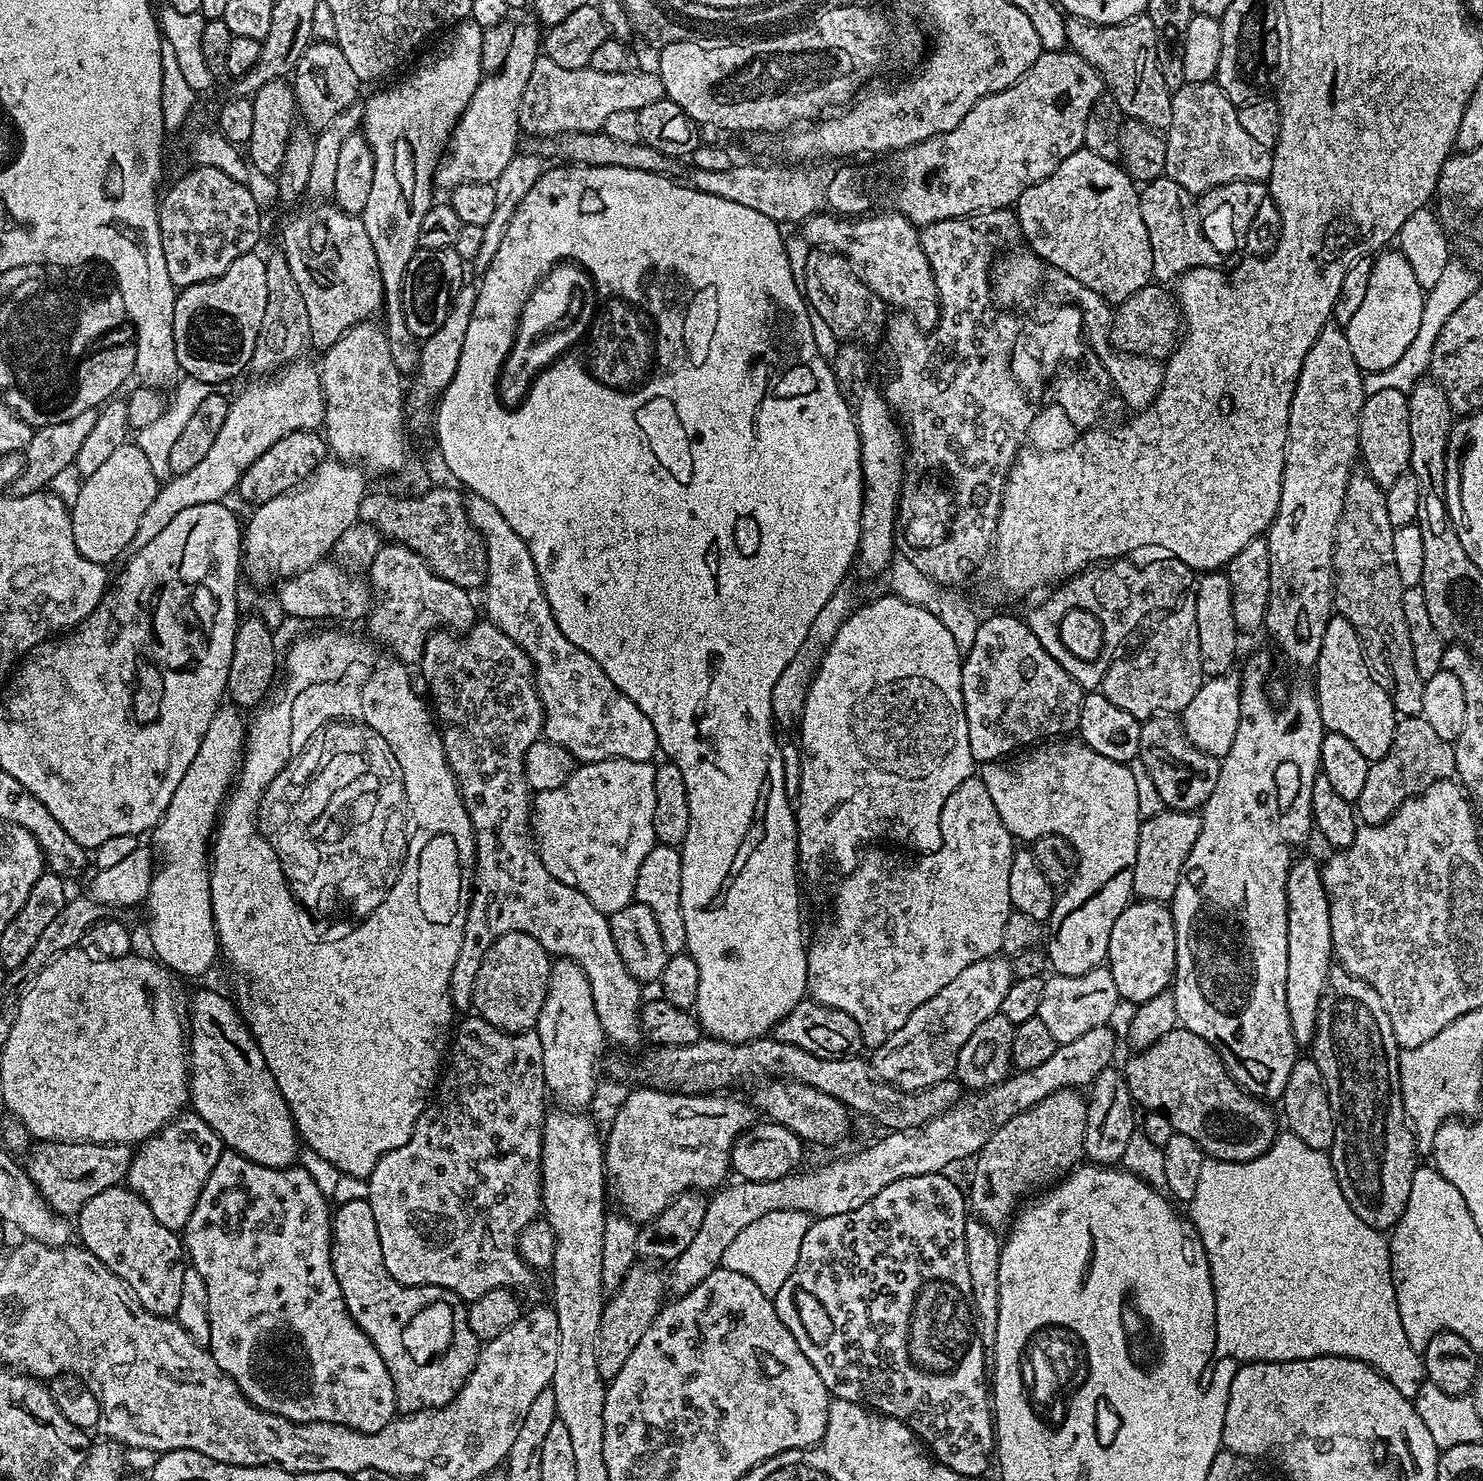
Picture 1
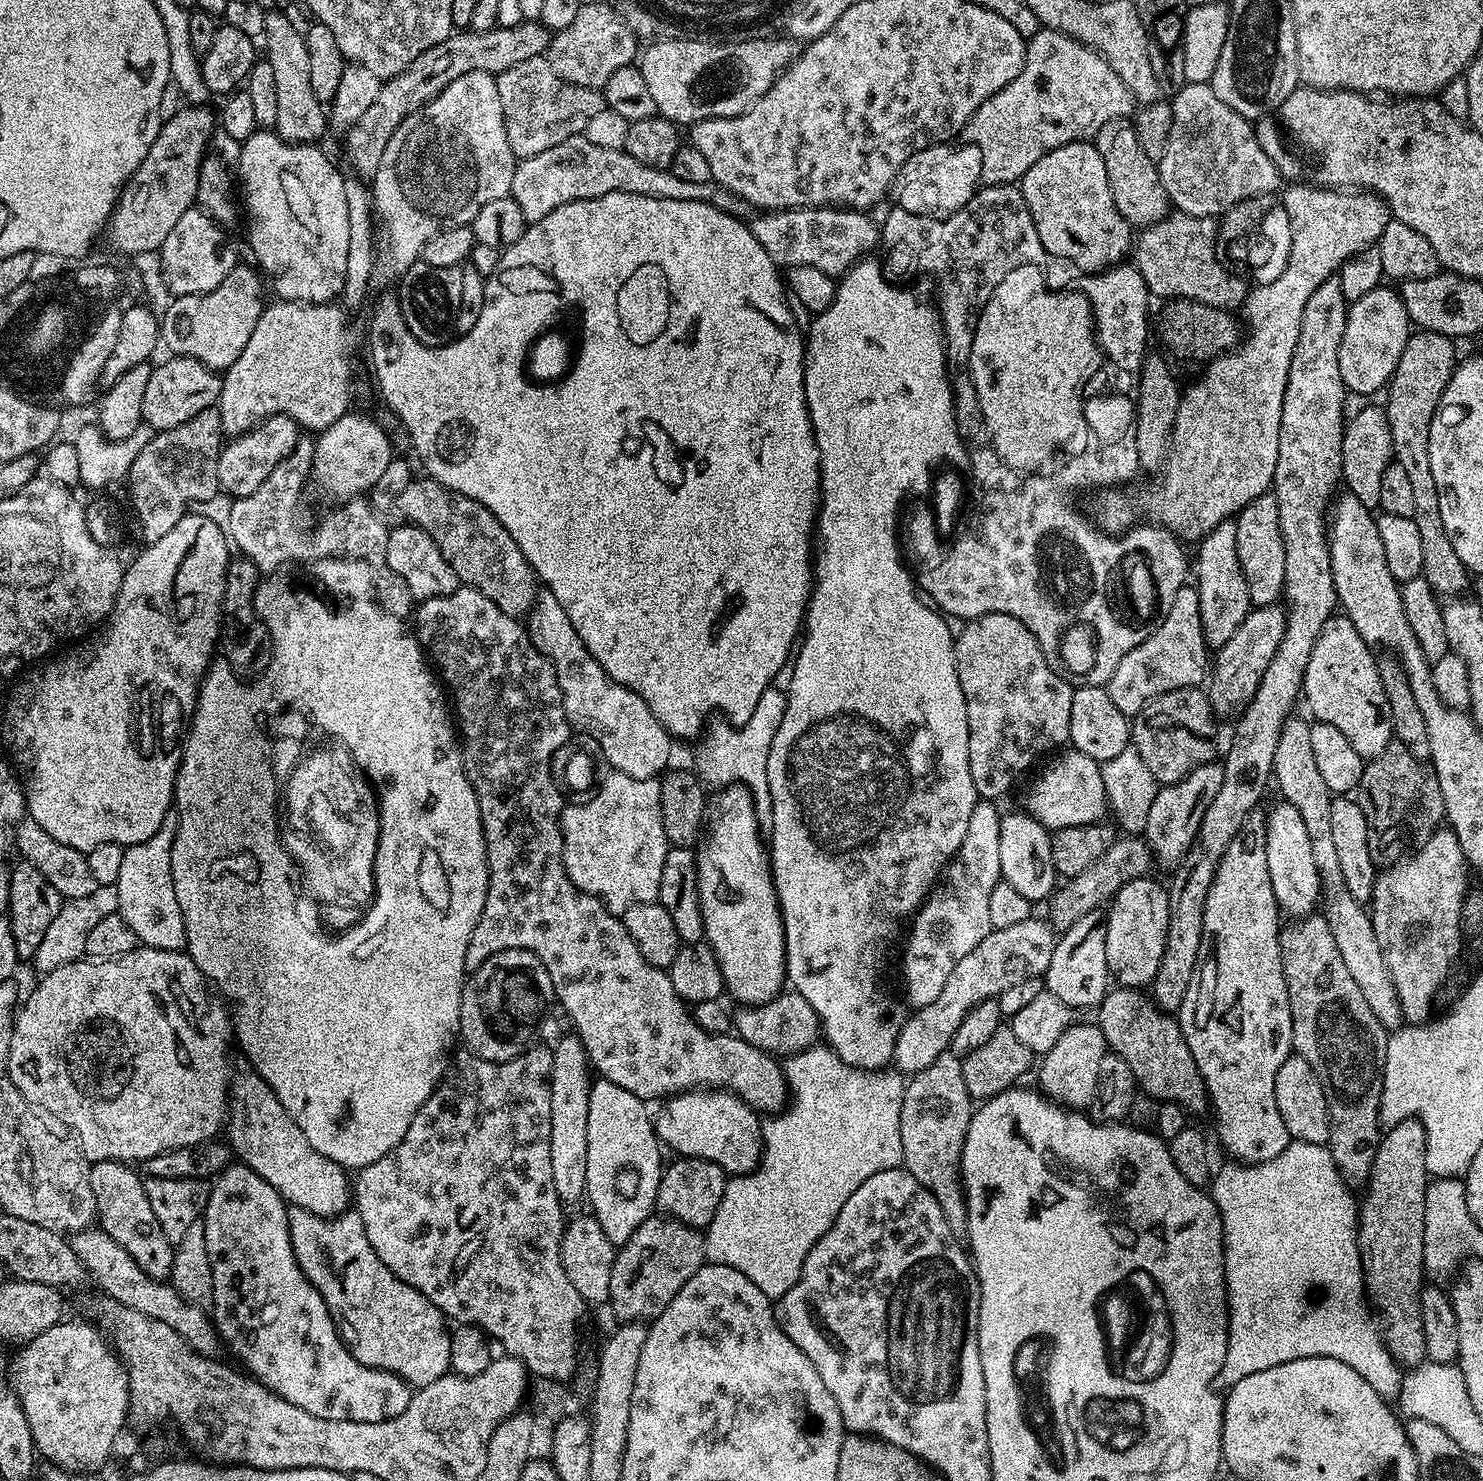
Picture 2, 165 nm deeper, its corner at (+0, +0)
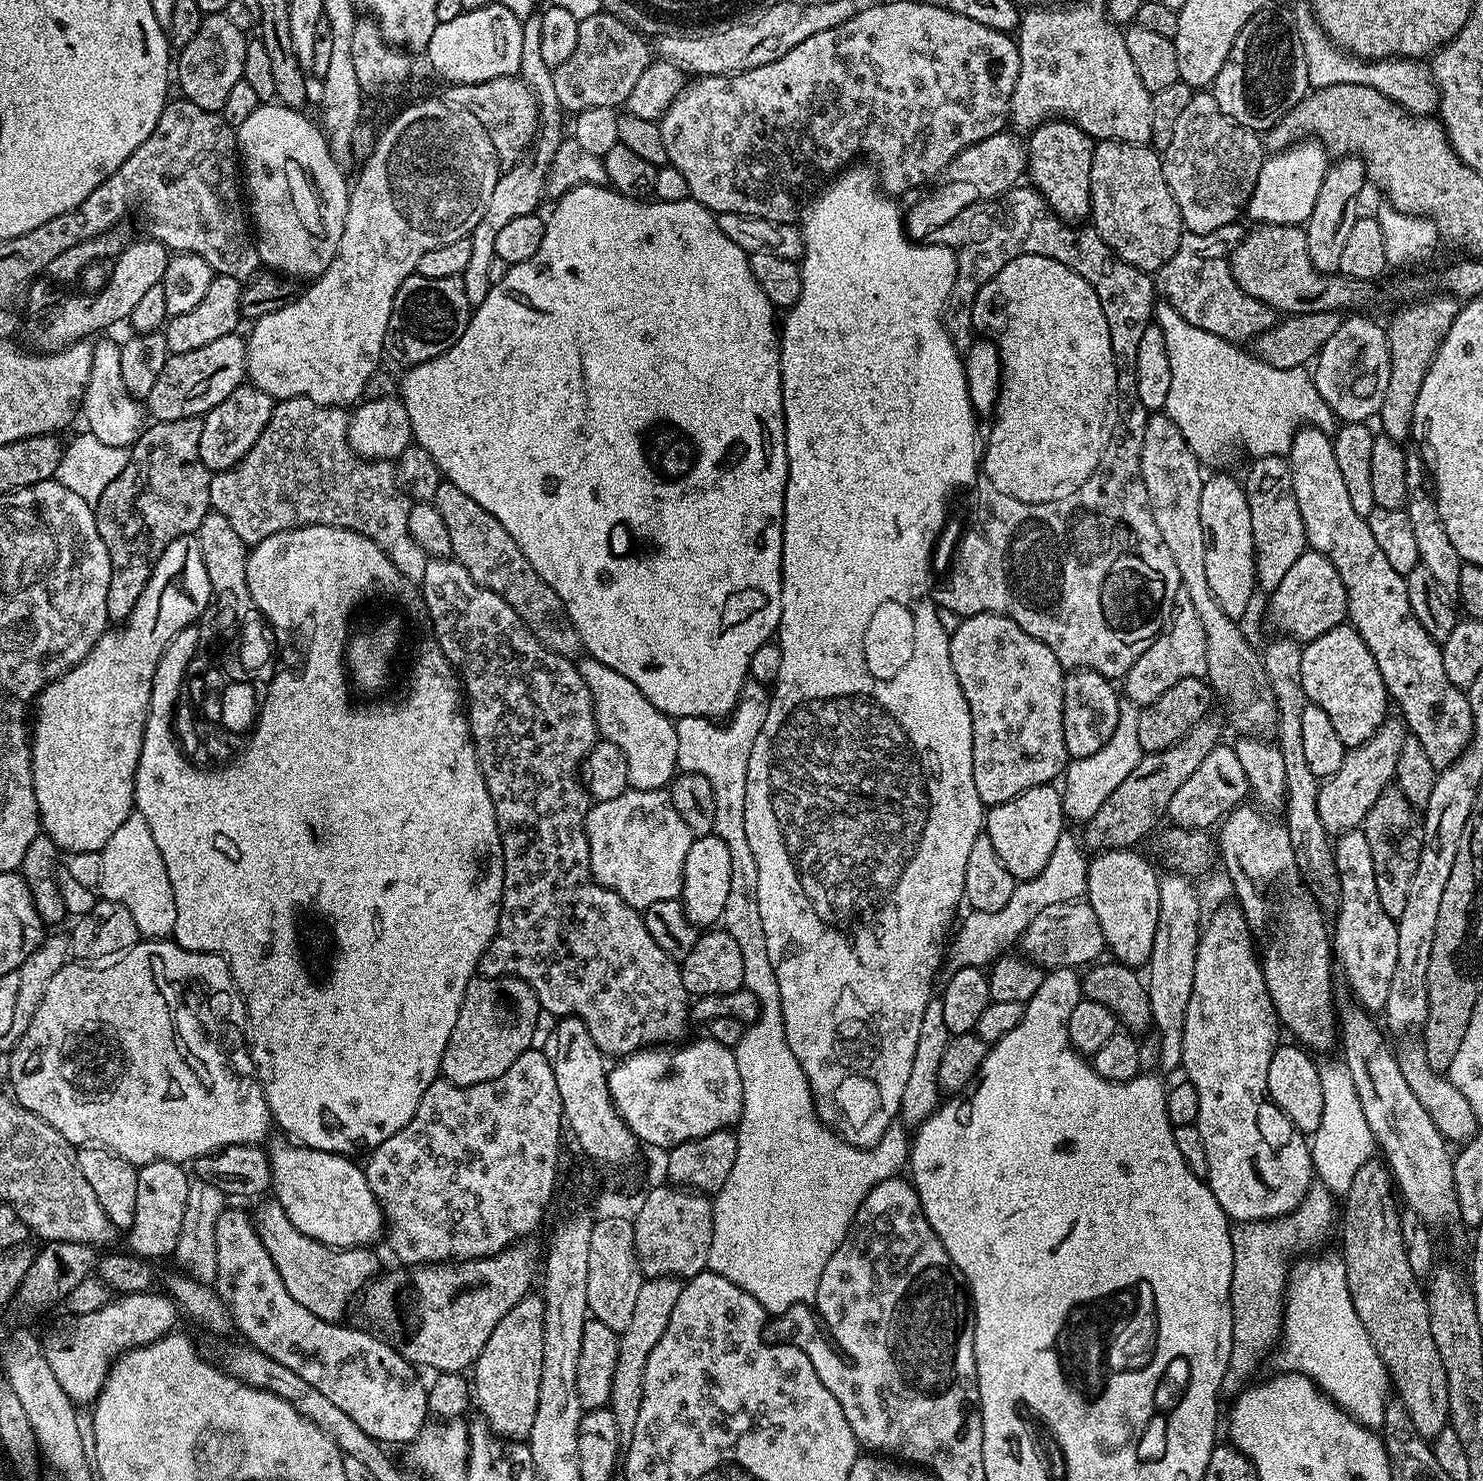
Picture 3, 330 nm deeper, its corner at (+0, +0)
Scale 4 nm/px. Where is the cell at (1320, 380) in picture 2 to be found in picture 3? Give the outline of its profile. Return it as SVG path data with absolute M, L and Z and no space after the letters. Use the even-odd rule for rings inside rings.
M1355 154L1333 159L1329 163L1322 190L1318 190L1318 202L1314 202L1314 210L1304 228L1306 250L1310 250L1310 262L1317 272L1339 273L1350 230L1354 230L1354 222L1358 219L1356 199L1367 180L1368 172L1364 169L1364 162Z

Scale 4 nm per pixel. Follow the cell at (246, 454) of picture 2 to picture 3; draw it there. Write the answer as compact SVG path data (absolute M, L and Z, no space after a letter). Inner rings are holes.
M245 382L230 394L230 398L222 398L214 410L210 410L202 418L202 438L198 441L198 454L209 472L225 472L230 470L258 442L262 430L268 428L274 401L270 394L258 390L250 382Z

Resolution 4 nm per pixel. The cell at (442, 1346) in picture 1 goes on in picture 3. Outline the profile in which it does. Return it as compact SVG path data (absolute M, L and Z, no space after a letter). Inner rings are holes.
M268 1198L264 1202L265 1204L254 1212L256 1233L262 1240L262 1246L266 1246L266 1254L270 1254L282 1282L286 1282L290 1298L306 1306L310 1314L318 1314L318 1318L333 1322L343 1321L348 1303L363 1288L365 1291L369 1281L381 1271L379 1258L368 1246L330 1248L326 1244L319 1244L314 1238L302 1234L292 1225L290 1218L286 1218L286 1210L282 1210L277 1200Z

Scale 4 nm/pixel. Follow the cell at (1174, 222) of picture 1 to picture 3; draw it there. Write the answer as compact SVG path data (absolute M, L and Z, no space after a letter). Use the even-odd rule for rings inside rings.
M1235 222L1204 234L1185 231L1178 242L1178 250L1174 250L1174 258L1170 258L1170 262L1163 264L1155 273L1154 284L1159 295L1167 304L1174 306L1174 310L1178 310L1190 326L1218 334L1224 340L1252 342L1270 330L1277 323L1278 316L1262 302L1246 294L1238 282L1234 282L1230 263L1232 249L1246 235L1245 229L1239 226Z

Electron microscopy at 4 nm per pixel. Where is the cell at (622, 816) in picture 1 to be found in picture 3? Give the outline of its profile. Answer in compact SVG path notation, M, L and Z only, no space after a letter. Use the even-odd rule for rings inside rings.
M629 787L627 792L618 794L618 798L595 801L589 807L588 815L584 817L584 833L590 846L592 879L602 887L614 890L614 894L618 894L622 902L637 910L643 910L654 906L654 902L680 899L686 853L689 852L694 837L690 826L682 822L682 814L674 810L674 802L667 791Z

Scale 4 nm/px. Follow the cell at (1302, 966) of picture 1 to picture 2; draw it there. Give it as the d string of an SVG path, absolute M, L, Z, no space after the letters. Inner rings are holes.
M1279 802L1268 812L1268 829L1262 832L1264 849L1266 850L1266 870L1270 870L1270 886L1274 890L1274 898L1280 905L1281 913L1292 915L1292 918L1311 916L1317 911L1316 903L1321 903L1322 891L1318 869L1314 866L1313 849L1310 846L1309 833L1298 810L1287 802Z

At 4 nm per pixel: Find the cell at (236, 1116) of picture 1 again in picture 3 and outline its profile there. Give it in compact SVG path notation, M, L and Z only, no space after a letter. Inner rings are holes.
M279 1138L272 1145L267 1145L266 1151L268 1153L268 1161L270 1162L270 1170L272 1171L272 1187L271 1191L274 1193L274 1199L282 1206L282 1210L286 1210L286 1218L290 1218L290 1222L299 1232L306 1234L310 1238L314 1238L319 1244L326 1244L330 1248L363 1248L365 1246L375 1245L375 1240L381 1239L382 1233L385 1231L386 1225L384 1223L384 1215L380 1211L374 1194L370 1190L370 1186L364 1177L364 1169L358 1163L355 1164L355 1159L339 1156L336 1152L323 1152L322 1150L314 1150L313 1148L306 1148L299 1143L293 1142L288 1138Z

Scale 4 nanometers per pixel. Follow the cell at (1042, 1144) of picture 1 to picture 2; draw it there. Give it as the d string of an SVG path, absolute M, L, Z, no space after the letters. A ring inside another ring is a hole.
M1074 1022L1062 1034L1062 1038L1058 1038L1058 1042L1054 1042L1054 1046L1048 1052L1043 1053L1041 1062L1038 1064L1038 1072L1040 1068L1040 1085L1039 1091L1047 1096L1049 1100L1054 1100L1058 1104L1064 1105L1066 1108L1073 1110L1087 1109L1088 1103L1096 1100L1096 1091L1098 1090L1098 1082L1100 1081L1100 1071L1102 1070L1102 1058L1109 1055L1110 1049L1106 1038L1102 1034L1099 1023L1080 1024Z

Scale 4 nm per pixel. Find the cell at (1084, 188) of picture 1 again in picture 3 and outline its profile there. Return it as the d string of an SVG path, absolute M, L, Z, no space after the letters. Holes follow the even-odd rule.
M1049 118L1033 128L1026 140L1028 167L1026 176L1031 187L1041 192L1044 201L1051 206L1065 222L1076 226L1089 219L1090 202L1090 162L1094 158L1096 144L1091 136L1073 121L1063 118Z

